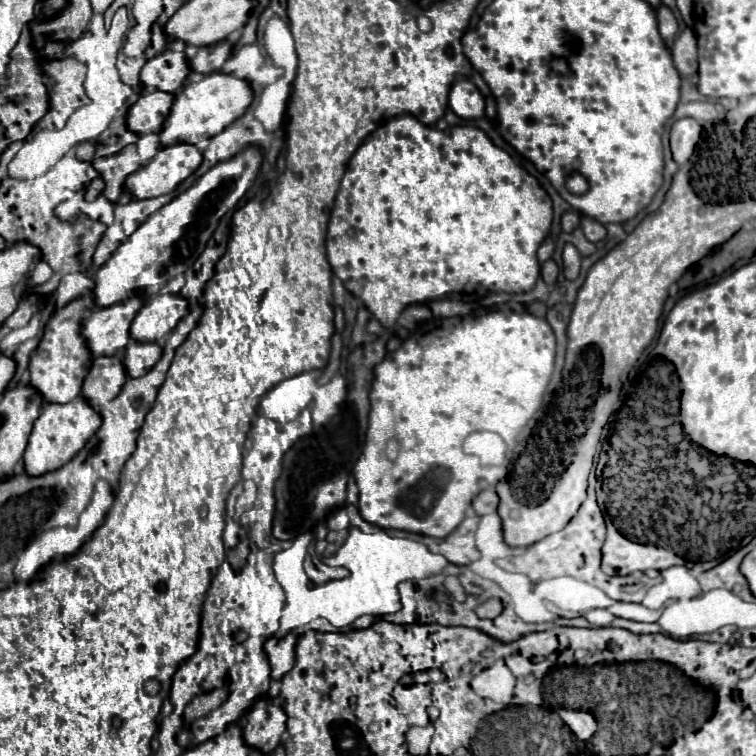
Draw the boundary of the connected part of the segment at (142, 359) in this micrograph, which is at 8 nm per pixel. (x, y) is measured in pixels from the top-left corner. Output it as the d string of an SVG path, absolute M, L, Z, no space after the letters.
M130 340L124 350L124 370L130 378L144 376L156 360L160 360L158 344L136 344L136 340Z

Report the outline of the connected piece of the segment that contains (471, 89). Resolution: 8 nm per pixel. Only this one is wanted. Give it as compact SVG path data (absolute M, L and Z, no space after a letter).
M470 80L456 82L450 90L450 108L464 120L476 120L484 116L484 98Z

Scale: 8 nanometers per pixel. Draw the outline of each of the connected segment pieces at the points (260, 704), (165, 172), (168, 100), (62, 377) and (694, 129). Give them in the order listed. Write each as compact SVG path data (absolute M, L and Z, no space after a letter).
M258 698L246 714L244 740L248 746L258 748L264 754L274 752L280 744L280 736L286 730L286 712L270 698Z
M174 144L162 148L150 160L150 164L128 176L126 190L136 200L170 194L200 166L200 162L202 154L196 150L196 146Z
M152 90L148 94L142 94L128 110L126 126L134 134L148 134L148 132L160 132L162 122L170 114L174 96L168 92Z
M86 290L82 298L72 300L68 306L54 312L50 322L46 324L42 340L38 348L32 352L30 364L28 364L28 370L30 370L28 384L44 398L44 402L66 404L80 396L84 376L88 374L88 368L90 368L90 356L88 356L90 350L84 338L80 336L80 328L82 328L80 322L82 322L82 316L92 308L94 308L94 298L92 298L92 292Z
M682 118L672 124L670 150L672 150L672 158L678 166L682 166L690 160L694 146L700 140L700 132L702 132L702 126L694 118Z

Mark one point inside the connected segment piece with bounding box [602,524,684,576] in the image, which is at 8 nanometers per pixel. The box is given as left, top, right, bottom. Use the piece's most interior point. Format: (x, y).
(620, 557)

